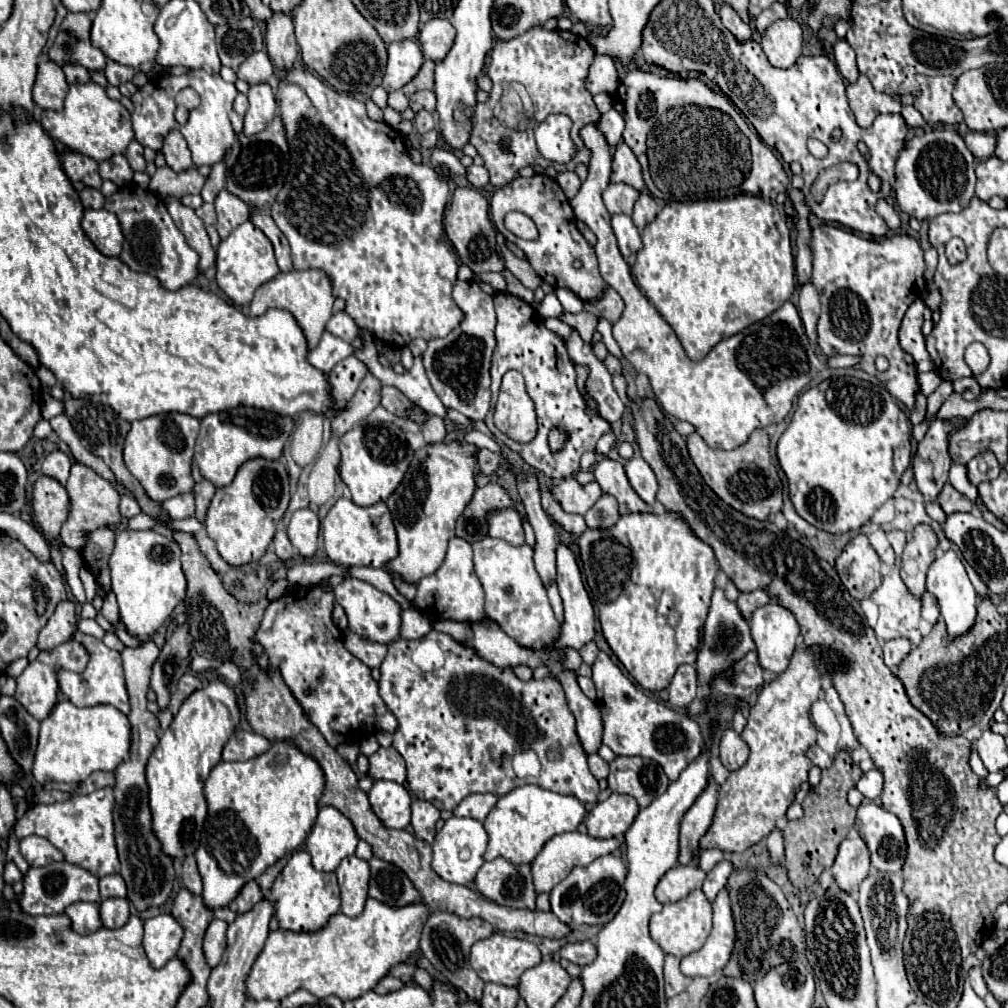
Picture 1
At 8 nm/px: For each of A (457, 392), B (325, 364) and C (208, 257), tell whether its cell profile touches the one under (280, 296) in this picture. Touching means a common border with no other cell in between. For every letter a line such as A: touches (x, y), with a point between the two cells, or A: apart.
A: apart
B: touches (318, 341)
C: apart

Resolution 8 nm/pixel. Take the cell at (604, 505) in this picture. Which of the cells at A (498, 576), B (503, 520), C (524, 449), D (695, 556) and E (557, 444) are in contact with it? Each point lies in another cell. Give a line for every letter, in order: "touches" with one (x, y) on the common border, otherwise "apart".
A: apart
B: apart
C: apart
D: touches (606, 527)
E: apart

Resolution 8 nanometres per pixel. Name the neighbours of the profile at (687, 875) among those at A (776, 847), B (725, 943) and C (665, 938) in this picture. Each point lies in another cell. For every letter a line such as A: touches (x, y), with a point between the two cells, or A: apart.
A: apart
B: apart
C: touches (682, 898)

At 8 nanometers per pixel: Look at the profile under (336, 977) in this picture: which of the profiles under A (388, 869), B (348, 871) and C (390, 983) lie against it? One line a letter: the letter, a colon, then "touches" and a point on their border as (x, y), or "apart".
A: touches (393, 905)
B: touches (355, 916)
C: touches (380, 980)

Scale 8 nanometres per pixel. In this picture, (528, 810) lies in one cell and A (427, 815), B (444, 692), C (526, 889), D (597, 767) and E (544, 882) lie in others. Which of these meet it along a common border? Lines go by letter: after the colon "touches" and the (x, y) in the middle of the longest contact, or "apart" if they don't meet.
A: apart
B: touches (548, 790)
C: touches (507, 860)
D: apart
E: touches (548, 840)

